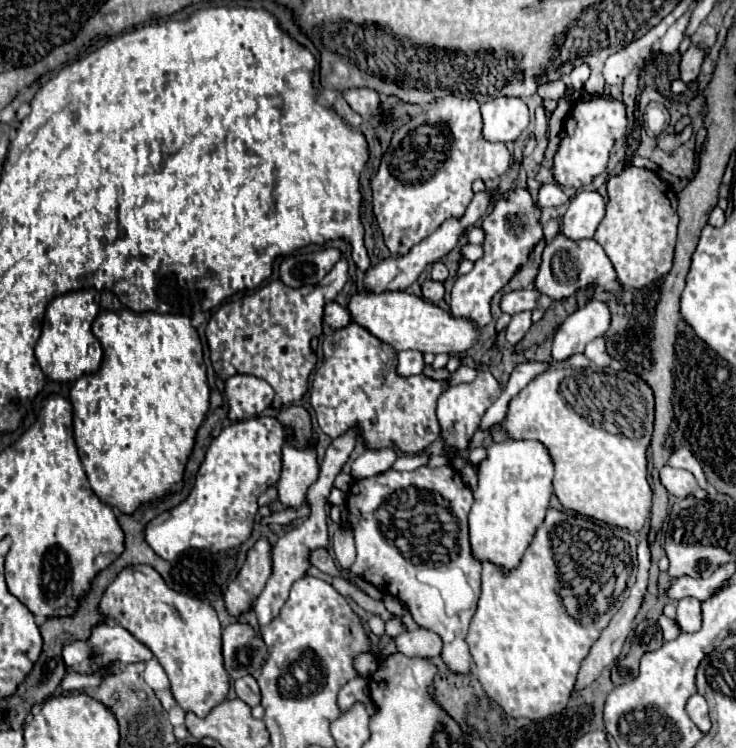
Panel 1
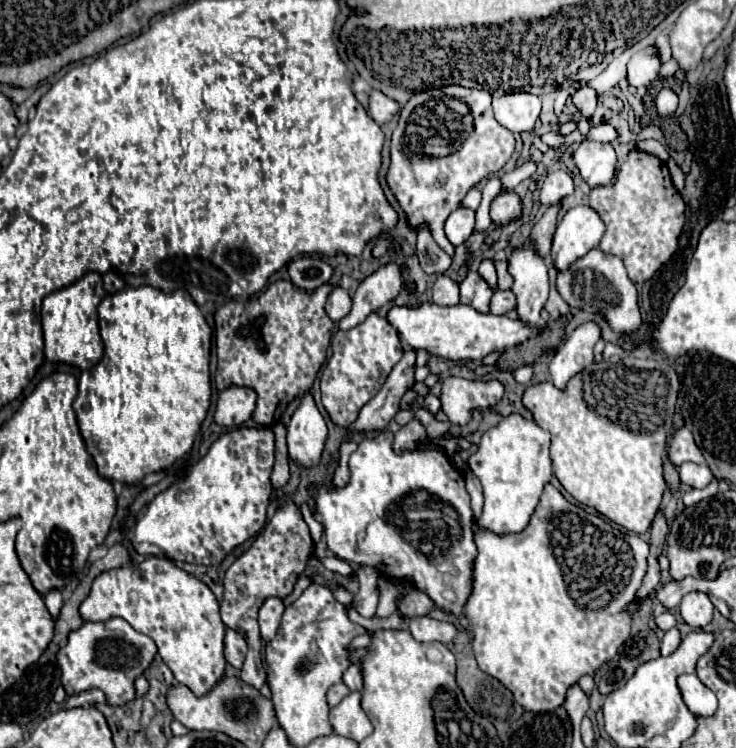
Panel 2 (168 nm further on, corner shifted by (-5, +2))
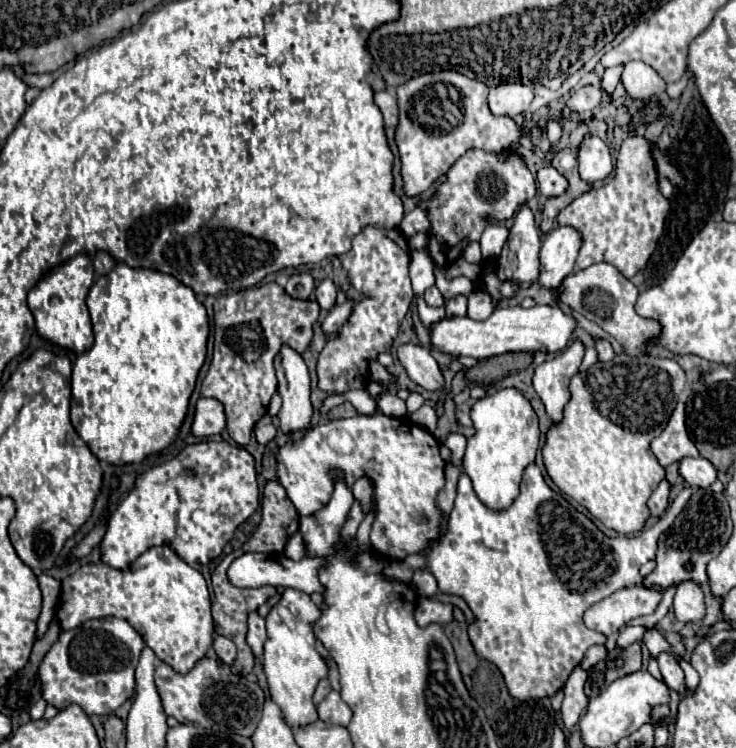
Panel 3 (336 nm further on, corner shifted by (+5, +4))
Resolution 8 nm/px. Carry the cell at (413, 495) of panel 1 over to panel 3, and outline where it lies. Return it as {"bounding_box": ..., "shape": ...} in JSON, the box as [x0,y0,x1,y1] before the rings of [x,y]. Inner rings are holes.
{"bounding_box":[277,414,445,560],"shape":[[[385,414],[375,416],[355,416],[355,418],[343,418],[335,422],[321,422],[319,426],[307,430],[307,434],[293,444],[287,444],[277,454],[277,474],[281,486],[287,490],[287,496],[295,504],[297,512],[301,516],[311,516],[321,506],[325,506],[331,500],[333,488],[337,478],[351,488],[359,478],[373,480],[373,502],[375,502],[375,522],[371,530],[371,546],[373,550],[383,556],[385,560],[403,560],[405,556],[423,552],[431,546],[431,542],[441,540],[441,524],[443,524],[443,512],[437,506],[437,492],[445,486],[445,462],[439,456],[439,442],[435,436],[417,424],[409,420],[389,418]],[[343,434],[351,436],[351,450],[343,450]]]}

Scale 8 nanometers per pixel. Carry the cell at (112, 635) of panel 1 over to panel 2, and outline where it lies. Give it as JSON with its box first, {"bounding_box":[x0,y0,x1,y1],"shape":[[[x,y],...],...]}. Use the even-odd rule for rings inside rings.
{"bounding_box":[57,618,157,706],"shape":[[[123,618],[107,622],[85,622],[79,630],[69,634],[67,644],[57,652],[61,668],[61,686],[67,696],[99,688],[105,692],[109,706],[123,706],[135,698],[135,680],[149,668],[157,654],[155,642],[133,630]]]}

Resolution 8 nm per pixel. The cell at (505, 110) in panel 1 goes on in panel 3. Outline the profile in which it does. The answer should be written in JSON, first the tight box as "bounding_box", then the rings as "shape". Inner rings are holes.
{"bounding_box":[489,84,533,118],"shape":[[[501,84],[489,90],[489,108],[495,116],[515,118],[523,114],[533,100],[533,92],[525,84]]]}

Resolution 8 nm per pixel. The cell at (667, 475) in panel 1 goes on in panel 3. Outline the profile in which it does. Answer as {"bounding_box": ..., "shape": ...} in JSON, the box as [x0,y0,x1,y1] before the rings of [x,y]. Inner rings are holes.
{"bounding_box":[679,458,717,488],"shape":[[[681,458],[679,474],[689,486],[699,488],[709,488],[717,478],[717,470],[705,458]]]}

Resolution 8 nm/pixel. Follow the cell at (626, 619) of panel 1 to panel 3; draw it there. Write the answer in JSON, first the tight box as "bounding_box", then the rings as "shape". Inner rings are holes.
{"bounding_box":[647,480,669,518],"shape":[[[663,480],[663,482],[657,486],[657,490],[651,494],[647,506],[649,506],[653,518],[661,518],[661,516],[663,516],[663,512],[665,512],[667,506],[669,506],[669,482],[667,482],[667,480]]]}

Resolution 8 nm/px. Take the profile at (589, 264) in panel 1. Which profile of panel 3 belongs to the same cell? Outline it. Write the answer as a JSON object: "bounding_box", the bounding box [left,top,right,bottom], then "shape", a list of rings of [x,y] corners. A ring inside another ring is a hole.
{"bounding_box":[559,262,661,356],"shape":[[[597,262],[597,264],[591,264],[589,268],[575,270],[569,276],[565,276],[559,286],[559,300],[563,304],[583,314],[585,318],[593,320],[595,324],[599,324],[617,342],[621,342],[625,352],[631,356],[645,354],[643,352],[645,346],[653,336],[657,336],[657,330],[661,330],[657,322],[649,322],[635,312],[637,294],[639,294],[637,288],[613,264],[607,264],[607,262]]]}

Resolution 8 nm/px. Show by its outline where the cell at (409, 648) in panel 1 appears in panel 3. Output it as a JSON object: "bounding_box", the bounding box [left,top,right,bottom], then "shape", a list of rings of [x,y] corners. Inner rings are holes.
{"bounding_box":[415,598,453,628],"shape":[[[421,598],[415,610],[415,622],[425,628],[429,624],[439,624],[445,626],[453,618],[453,606],[451,604],[441,604],[429,598]]]}

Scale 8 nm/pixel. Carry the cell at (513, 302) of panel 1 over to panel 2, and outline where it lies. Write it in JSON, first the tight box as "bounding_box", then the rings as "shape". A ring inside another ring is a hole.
{"bounding_box":[491,290,515,314],"shape":[[[497,290],[491,298],[491,314],[507,314],[511,308],[515,308],[515,294],[511,290]]]}

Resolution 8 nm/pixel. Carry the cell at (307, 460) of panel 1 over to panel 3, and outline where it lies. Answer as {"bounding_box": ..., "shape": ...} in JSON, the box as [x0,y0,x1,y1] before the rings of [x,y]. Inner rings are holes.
{"bounding_box":[275,346,313,434],"shape":[[[283,346],[275,358],[275,370],[279,378],[279,394],[283,398],[277,416],[279,430],[291,434],[311,428],[313,406],[309,402],[309,372],[303,358],[289,346]]]}

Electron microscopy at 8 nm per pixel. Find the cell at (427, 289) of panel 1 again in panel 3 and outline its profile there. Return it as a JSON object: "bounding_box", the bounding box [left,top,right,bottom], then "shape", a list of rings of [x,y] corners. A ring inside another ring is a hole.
{"bounding_box":[423,286,443,306],"shape":[[[431,286],[425,290],[423,300],[427,306],[441,306],[443,304],[443,294],[437,290],[437,286]]]}

